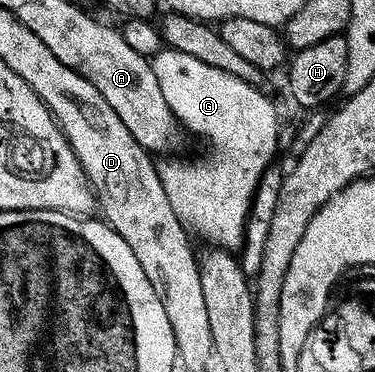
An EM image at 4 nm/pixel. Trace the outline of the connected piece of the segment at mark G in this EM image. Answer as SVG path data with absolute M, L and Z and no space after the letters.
M165 46L151 61L163 97L173 111L174 118L186 129L189 127L195 135L209 140L210 152L202 160L165 160L157 164L157 173L163 182L163 190L167 190L171 210L175 210L179 222L194 237L202 236L210 240L210 245L218 248L240 249L256 187L263 183L261 175L268 170L277 152L277 108L260 92L262 89L258 85L209 66L190 54Z

